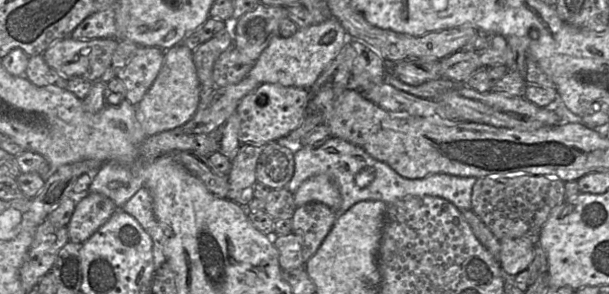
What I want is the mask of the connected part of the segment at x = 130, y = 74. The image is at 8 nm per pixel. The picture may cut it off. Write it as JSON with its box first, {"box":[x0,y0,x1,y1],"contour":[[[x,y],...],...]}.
{"box":[118,46,165,106],"contour":[[[139,46],[128,62],[118,70],[119,78],[126,89],[126,100],[136,106],[155,81],[165,51],[159,47]]]}

